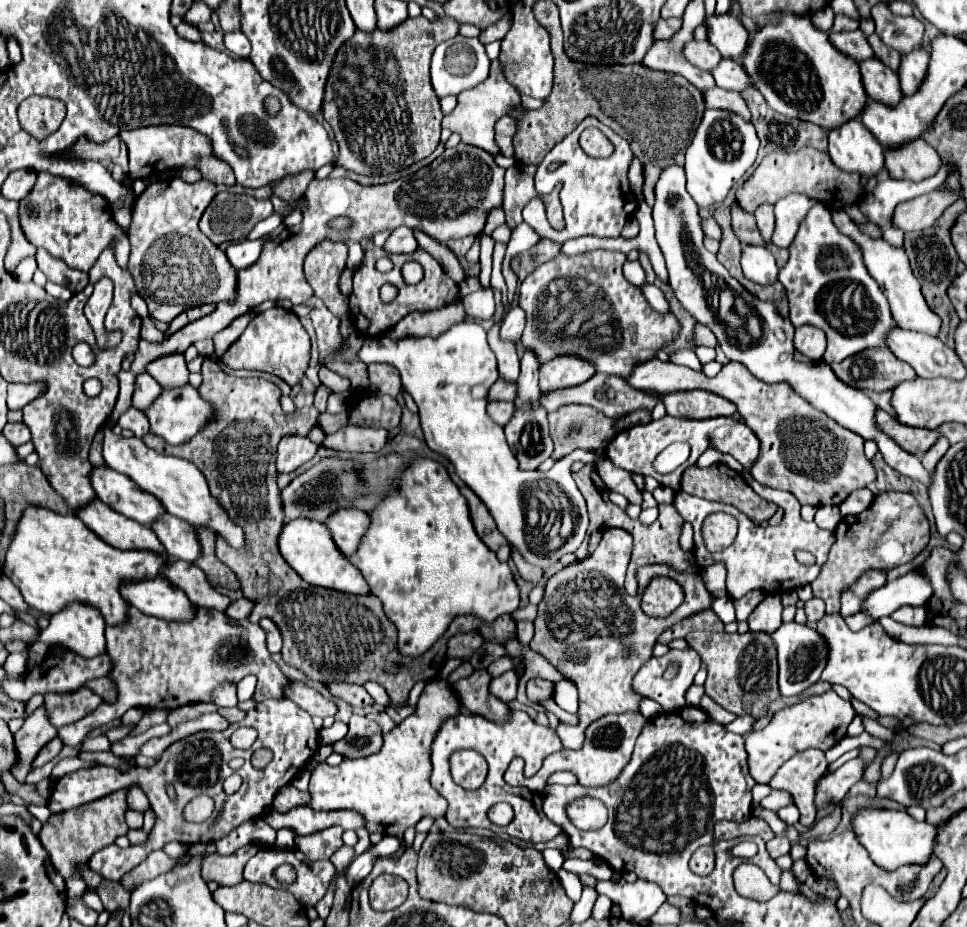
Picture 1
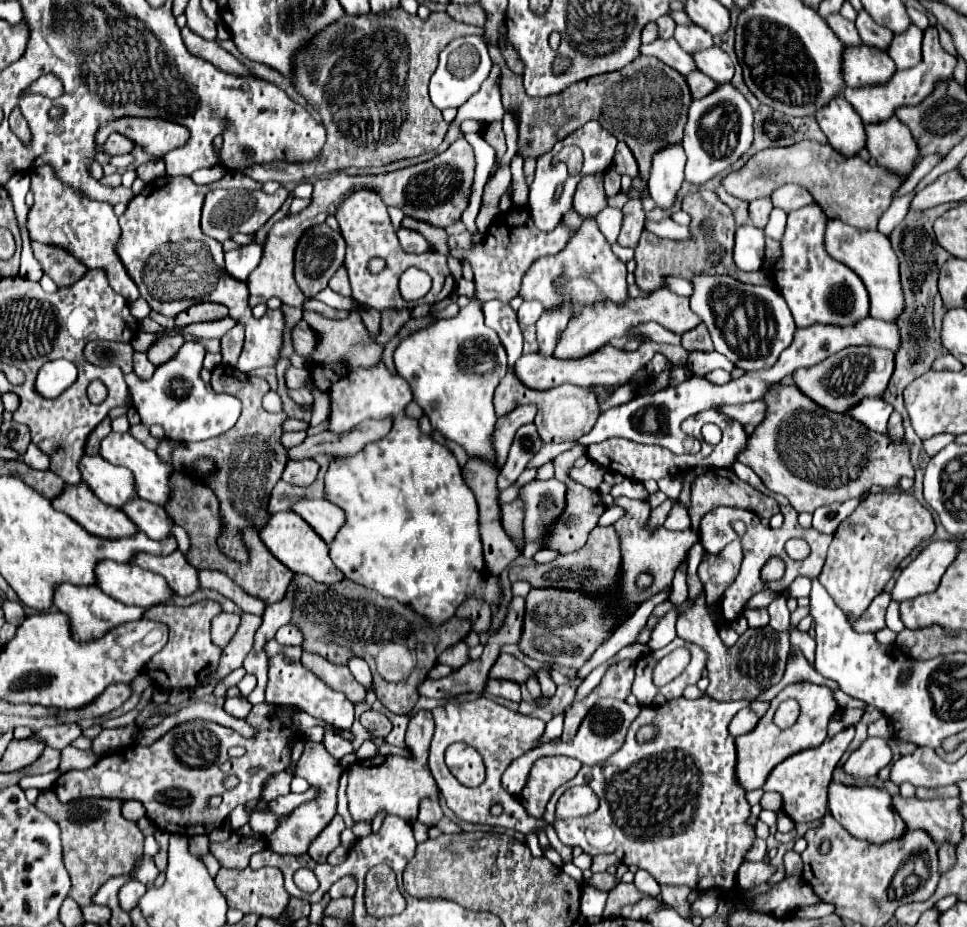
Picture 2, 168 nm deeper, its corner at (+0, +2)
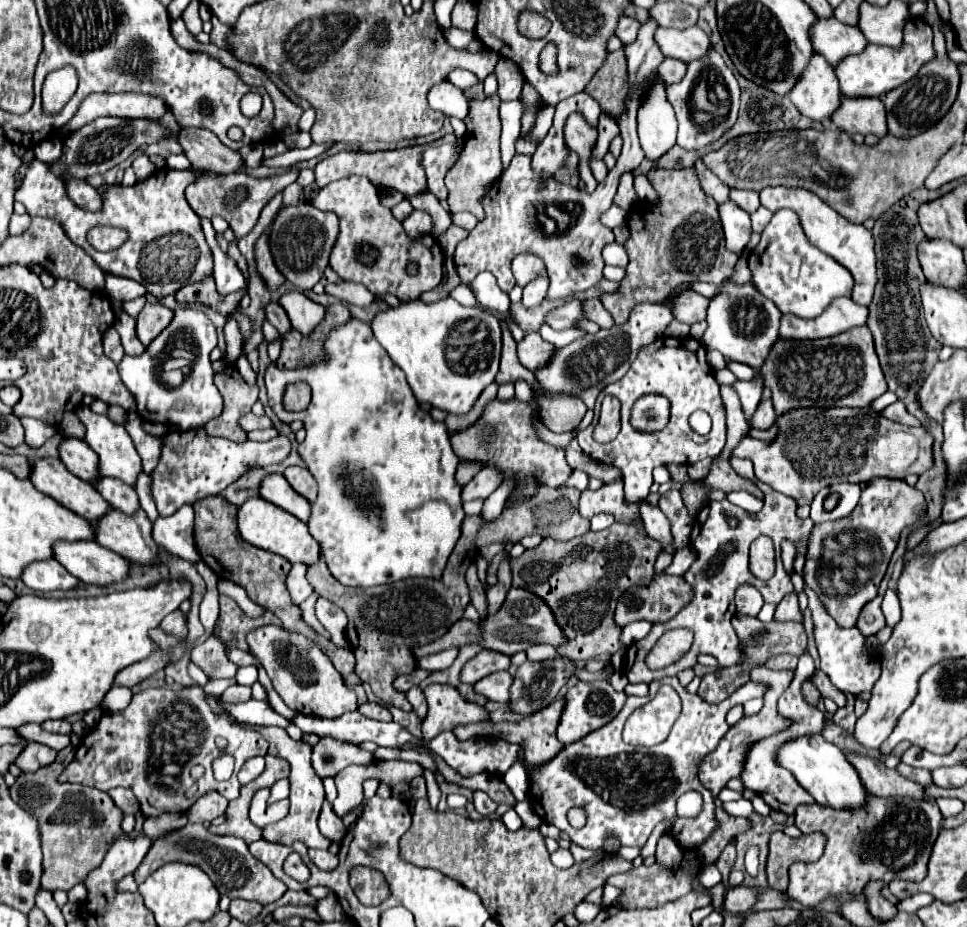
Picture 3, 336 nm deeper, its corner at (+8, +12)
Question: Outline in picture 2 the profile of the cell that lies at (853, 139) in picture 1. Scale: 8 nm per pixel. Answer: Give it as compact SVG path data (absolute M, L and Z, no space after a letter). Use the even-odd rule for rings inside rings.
M843 96L831 100L831 104L825 106L819 114L815 114L815 118L829 144L845 158L857 156L859 150L865 148L865 124Z

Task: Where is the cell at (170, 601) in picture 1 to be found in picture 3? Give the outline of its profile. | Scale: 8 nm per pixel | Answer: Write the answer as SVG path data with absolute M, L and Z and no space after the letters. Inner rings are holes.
M57 540L55 560L85 584L119 582L129 572L129 564L123 556L99 546L95 540Z

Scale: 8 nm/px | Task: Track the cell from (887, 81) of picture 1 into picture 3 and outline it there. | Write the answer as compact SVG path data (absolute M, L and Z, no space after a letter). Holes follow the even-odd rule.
M835 18L831 20L815 20L811 26L811 44L815 52L825 56L831 66L835 66L841 58L863 52L867 46L865 36L857 26L843 24Z

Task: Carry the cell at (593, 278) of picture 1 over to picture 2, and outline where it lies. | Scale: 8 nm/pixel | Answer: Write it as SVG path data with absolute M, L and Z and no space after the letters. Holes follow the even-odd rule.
M587 220L559 254L543 256L531 264L531 268L523 276L519 296L523 300L539 300L545 310L555 310L555 306L563 306L563 302L569 300L571 318L575 318L585 306L593 306L603 300L611 300L615 304L627 302L629 290L625 276L625 264L611 252L611 244L599 232L597 222Z

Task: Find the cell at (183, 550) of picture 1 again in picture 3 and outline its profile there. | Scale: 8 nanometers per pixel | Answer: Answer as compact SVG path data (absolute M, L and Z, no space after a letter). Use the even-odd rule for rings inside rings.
M99 478L95 484L97 492L101 492L101 496L113 504L115 508L133 514L139 508L139 500L135 494L135 488L129 484L123 484L123 480L115 480L115 478Z

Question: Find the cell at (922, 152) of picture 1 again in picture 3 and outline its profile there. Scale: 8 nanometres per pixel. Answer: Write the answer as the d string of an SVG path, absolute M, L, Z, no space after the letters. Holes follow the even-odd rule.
M841 96L841 104L835 116L831 116L831 122L847 134L863 134L863 136L887 134L885 106L879 98L847 100L845 96Z

